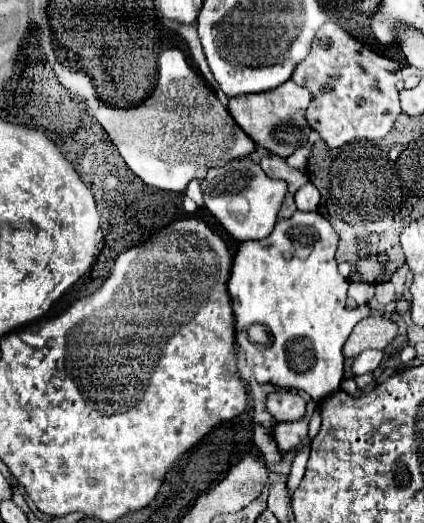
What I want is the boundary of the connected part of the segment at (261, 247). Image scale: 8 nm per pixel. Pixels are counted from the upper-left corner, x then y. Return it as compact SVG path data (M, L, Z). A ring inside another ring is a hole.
M296 211L290 219L284 219L284 221L278 221L274 231L266 237L266 239L260 239L260 241L244 241L240 247L238 247L238 253L234 257L234 265L232 265L232 275L230 275L230 281L228 281L228 291L230 291L230 297L232 297L232 309L234 309L234 315L238 313L236 317L236 341L238 345L244 349L244 353L248 355L248 365L250 369L254 369L254 375L256 375L256 381L260 385L278 385L282 389L298 389L298 391L306 391L314 401L322 401L326 399L330 393L338 391L340 389L340 383L344 379L344 353L342 353L342 347L350 335L350 331L354 329L354 325L362 319L359 314L363 313L365 316L370 315L370 307L368 305L362 305L360 309L346 309L346 289L348 289L348 281L338 273L336 269L336 247L338 247L338 237L336 237L336 231L330 227L330 221L326 221L320 213L302 213L302 211ZM296 253L310 253L306 259L300 259ZM252 325L262 325L264 331L270 335L270 345L260 345L256 341L250 339L248 335L248 329Z

